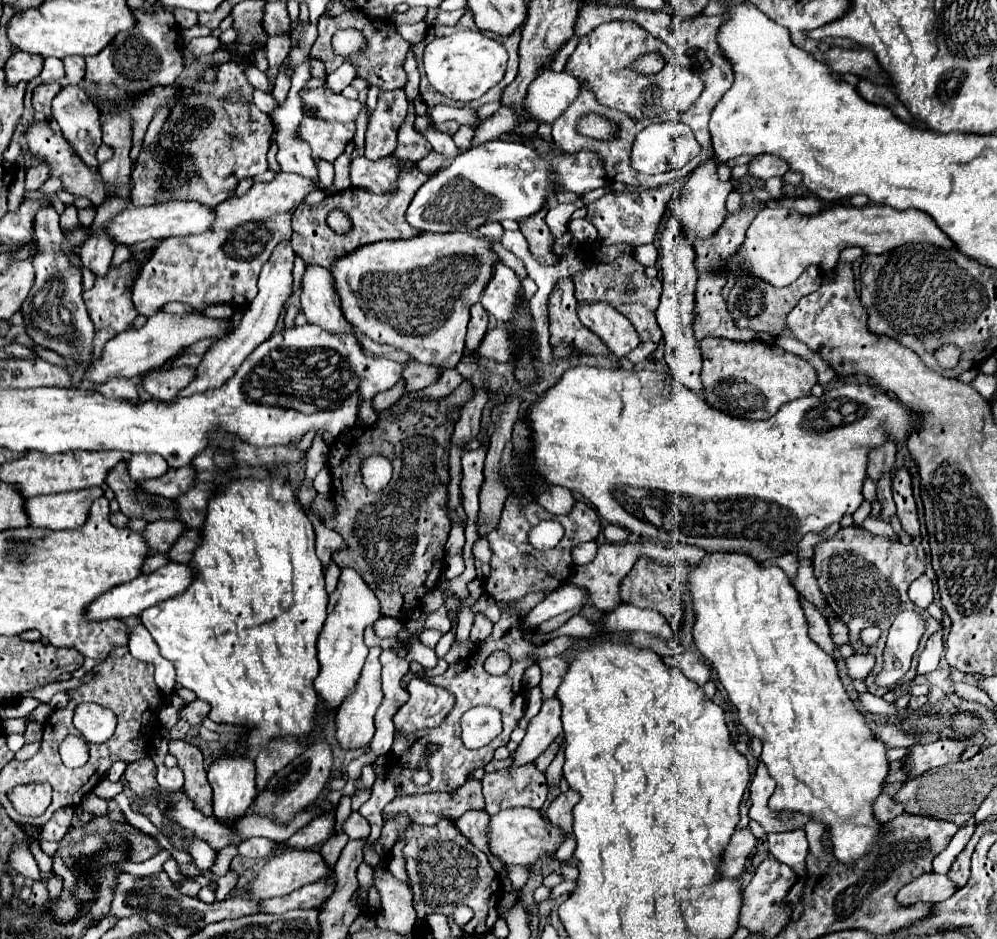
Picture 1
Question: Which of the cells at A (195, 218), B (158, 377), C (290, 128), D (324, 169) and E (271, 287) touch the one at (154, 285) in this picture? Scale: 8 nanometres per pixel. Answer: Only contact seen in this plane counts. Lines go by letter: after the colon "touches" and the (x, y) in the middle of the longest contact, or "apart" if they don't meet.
A: touches (195, 234)
B: apart
C: touches (298, 173)
D: touches (320, 182)
E: touches (261, 270)

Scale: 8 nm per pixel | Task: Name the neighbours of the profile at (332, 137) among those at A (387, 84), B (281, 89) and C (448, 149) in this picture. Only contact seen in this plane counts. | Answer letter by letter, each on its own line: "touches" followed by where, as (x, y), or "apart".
A: apart
B: apart
C: apart

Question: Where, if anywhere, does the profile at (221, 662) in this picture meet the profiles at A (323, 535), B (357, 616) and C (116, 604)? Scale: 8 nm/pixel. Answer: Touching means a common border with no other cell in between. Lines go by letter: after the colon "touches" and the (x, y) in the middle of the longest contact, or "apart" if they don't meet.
A: touches (314, 536)
B: touches (316, 647)
C: touches (175, 594)

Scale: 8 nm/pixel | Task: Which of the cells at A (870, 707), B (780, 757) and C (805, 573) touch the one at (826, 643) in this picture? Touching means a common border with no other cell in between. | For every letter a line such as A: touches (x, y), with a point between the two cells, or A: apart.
A: apart
B: touches (807, 630)
C: touches (814, 604)

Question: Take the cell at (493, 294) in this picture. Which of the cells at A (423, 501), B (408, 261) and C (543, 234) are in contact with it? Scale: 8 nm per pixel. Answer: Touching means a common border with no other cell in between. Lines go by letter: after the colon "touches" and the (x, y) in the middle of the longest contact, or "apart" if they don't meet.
A: apart
B: touches (486, 280)
C: apart

